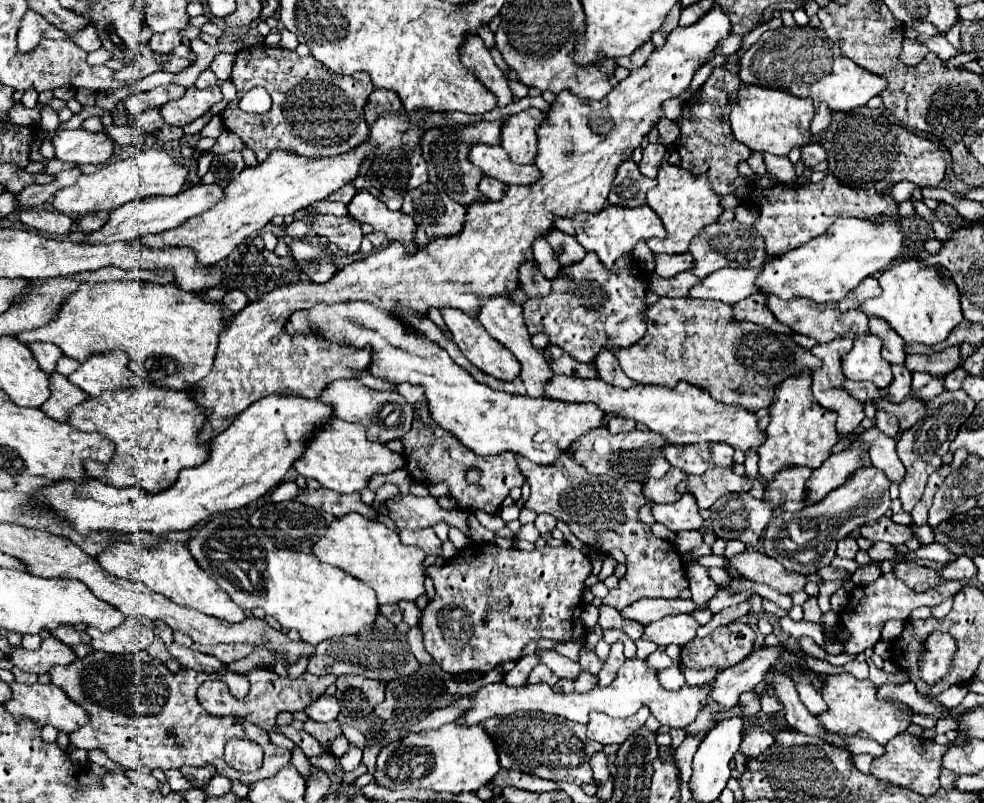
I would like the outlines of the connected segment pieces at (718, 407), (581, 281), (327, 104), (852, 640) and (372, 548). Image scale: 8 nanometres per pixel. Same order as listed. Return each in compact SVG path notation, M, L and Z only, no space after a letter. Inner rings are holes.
M553 374L545 384L545 394L563 402L593 402L607 416L631 418L637 424L645 424L649 430L661 434L669 444L695 444L695 442L727 442L733 448L747 452L749 448L759 448L765 436L757 430L757 416L741 406L727 406L717 402L705 390L679 382L675 388L659 384L635 384L631 388L617 388L605 384L603 380L579 380L563 374Z
M589 252L585 254L585 258L581 262L563 266L559 270L559 274L551 280L551 294L545 298L529 298L523 304L523 318L525 318L525 326L529 330L529 334L547 334L549 342L559 346L561 350L565 350L571 358L579 360L579 362L593 362L595 356L599 354L599 350L603 348L623 348L623 346L631 346L633 342L637 342L639 338L643 338L645 334L645 318L641 316L643 308L645 308L645 292L647 292L647 284L645 280L641 280L639 276L635 276L631 272L631 268L627 266L625 258L615 260L613 268L589 268Z
M249 46L237 52L231 82L239 94L263 86L271 94L273 106L265 114L249 114L239 108L239 98L221 110L225 130L237 134L249 146L257 160L263 162L271 150L287 148L307 158L327 158L343 154L369 138L369 126L363 118L363 102L369 98L373 84L365 76L331 74L325 64L309 56L299 56L295 50Z
M893 572L889 574L881 574L873 584L869 586L857 586L851 592L851 602L849 606L839 612L839 620L843 624L843 628L849 632L849 640L843 642L845 646L845 654L859 654L865 652L867 648L873 648L875 642L881 638L881 628L887 620L897 618L897 620L907 620L909 614L919 608L919 606L937 606L943 600L953 597L961 590L961 582L942 580L935 588L930 588L924 592L918 593L911 590L909 586L905 586Z
M347 514L343 518L337 518L327 534L319 538L311 552L331 566L337 566L345 570L347 574L355 576L361 582L367 582L377 594L379 604L395 604L399 600L417 600L425 588L425 572L421 568L421 562L425 554L415 546L405 546L399 536L389 530L385 524L377 520L369 520L361 514Z

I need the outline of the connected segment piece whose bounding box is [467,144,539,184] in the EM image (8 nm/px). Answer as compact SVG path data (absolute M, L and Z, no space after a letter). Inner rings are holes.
M475 144L469 150L469 162L475 164L477 168L483 170L483 174L497 178L505 184L531 184L539 178L539 170L529 164L529 166L519 166L513 164L507 152L495 144Z

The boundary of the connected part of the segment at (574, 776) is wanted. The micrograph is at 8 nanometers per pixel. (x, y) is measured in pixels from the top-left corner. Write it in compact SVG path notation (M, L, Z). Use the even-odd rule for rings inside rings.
M525 714L525 716L505 716L489 720L489 736L497 746L501 768L505 770L523 770L555 782L593 782L589 758L599 752L603 746L585 736L587 726L559 716L547 714Z

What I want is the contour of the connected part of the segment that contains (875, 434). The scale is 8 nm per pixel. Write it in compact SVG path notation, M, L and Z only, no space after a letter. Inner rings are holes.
M869 428L861 434L839 434L839 442L849 442L853 440L853 444L865 444L869 448L869 456L873 460L875 468L881 468L889 480L893 482L901 482L903 480L903 464L899 462L899 456L895 452L895 440L885 436L881 430L877 428Z

